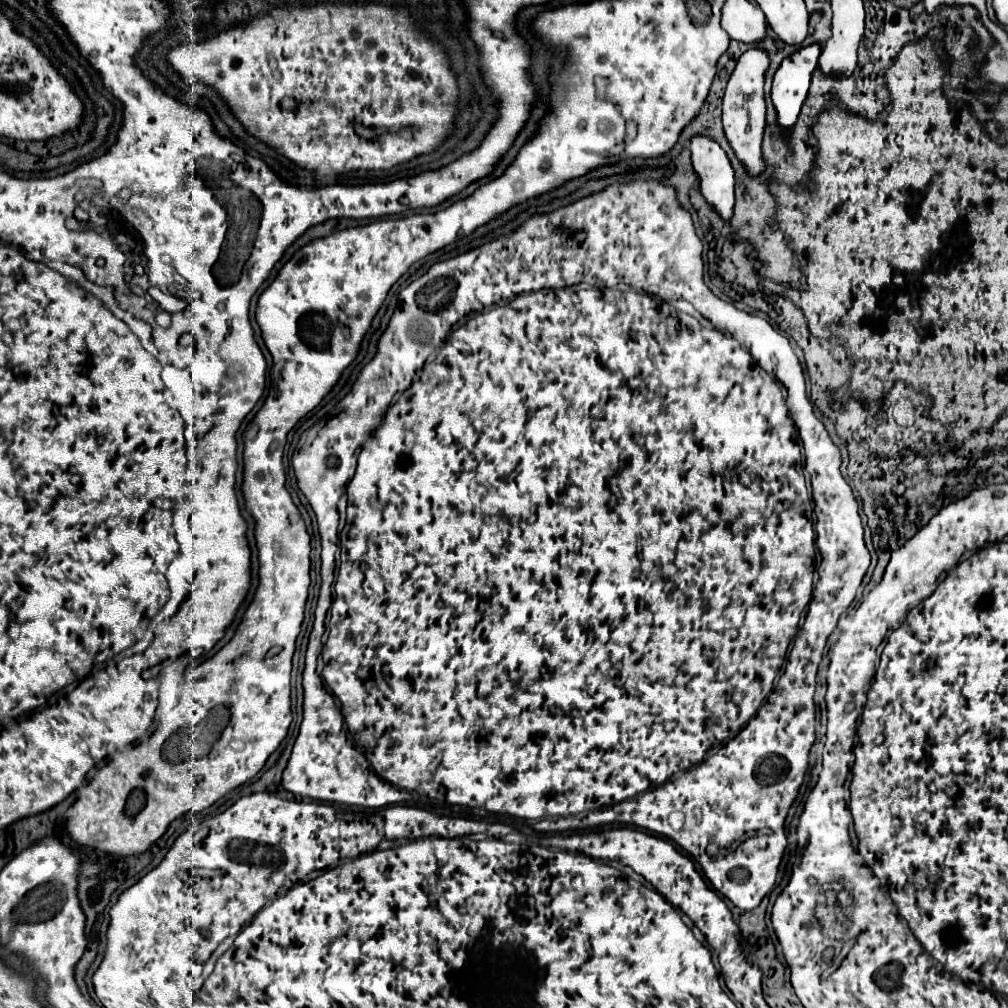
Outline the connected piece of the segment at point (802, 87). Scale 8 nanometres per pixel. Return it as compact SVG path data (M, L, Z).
M821 43L797 49L793 55L783 59L775 77L771 99L777 109L777 121L783 129L791 129L799 117L801 105L807 99L811 75L817 69Z

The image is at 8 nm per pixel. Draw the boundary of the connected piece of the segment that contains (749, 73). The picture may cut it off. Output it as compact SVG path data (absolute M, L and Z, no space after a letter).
M751 47L747 49L739 61L737 67L727 83L725 95L723 95L723 129L725 135L735 149L739 161L747 167L751 175L759 175L765 169L763 157L761 157L761 139L763 139L763 129L765 129L765 95L763 95L763 85L765 85L765 75L771 67L769 53L763 47Z

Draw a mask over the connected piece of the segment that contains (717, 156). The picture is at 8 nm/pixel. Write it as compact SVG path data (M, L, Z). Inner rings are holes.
M707 135L691 137L691 159L693 169L701 179L701 193L711 203L711 207L723 217L731 219L733 213L733 189L735 189L735 171L727 153Z

